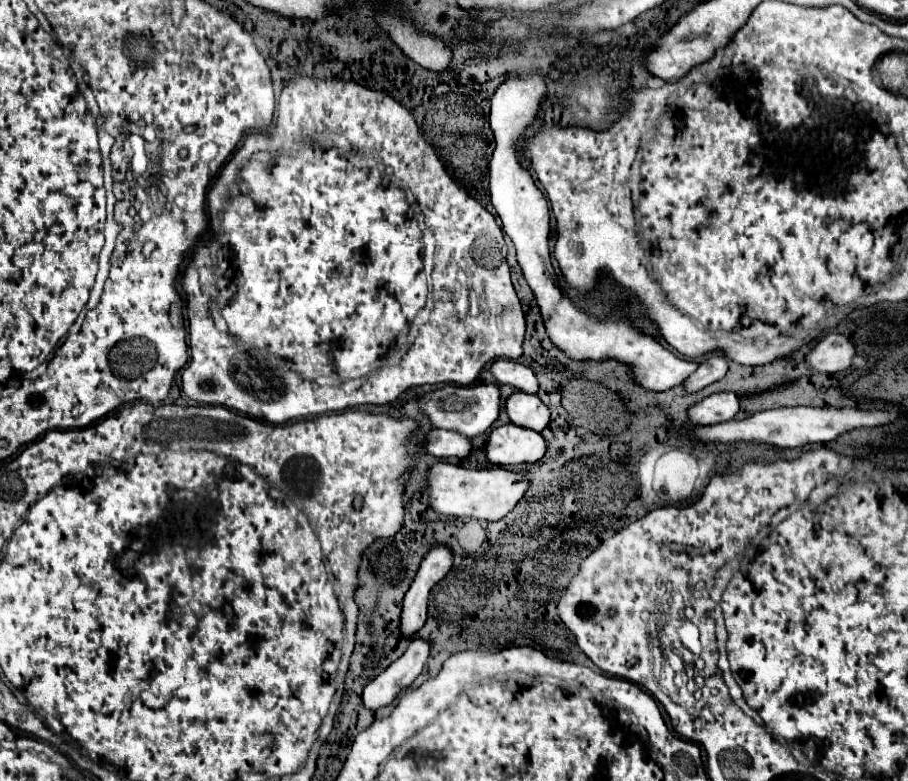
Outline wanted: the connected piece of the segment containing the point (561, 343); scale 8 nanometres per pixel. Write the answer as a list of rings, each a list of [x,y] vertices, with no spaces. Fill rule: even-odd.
[[[539,73],[527,77],[507,79],[491,99],[491,129],[497,139],[497,149],[489,163],[491,175],[491,203],[503,219],[503,231],[511,237],[523,277],[533,291],[535,303],[543,317],[547,337],[573,361],[609,361],[617,359],[631,367],[631,379],[649,391],[667,391],[681,385],[695,369],[697,363],[681,359],[665,349],[657,339],[639,333],[627,319],[597,321],[587,317],[567,293],[561,293],[557,275],[553,271],[549,250],[549,209],[543,193],[535,187],[531,175],[521,167],[517,139],[531,125],[545,95],[545,83]]]

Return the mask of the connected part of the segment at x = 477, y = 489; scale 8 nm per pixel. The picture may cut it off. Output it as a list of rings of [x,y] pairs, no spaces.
[[[437,463],[429,471],[429,499],[437,513],[453,517],[475,517],[483,521],[501,521],[529,491],[529,477],[511,469],[465,469],[461,465]]]

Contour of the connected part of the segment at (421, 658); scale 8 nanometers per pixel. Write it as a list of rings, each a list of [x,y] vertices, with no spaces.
[[[413,639],[407,651],[365,687],[363,705],[371,711],[389,705],[403,689],[407,689],[421,675],[423,665],[429,659],[431,647],[433,645],[427,639]]]

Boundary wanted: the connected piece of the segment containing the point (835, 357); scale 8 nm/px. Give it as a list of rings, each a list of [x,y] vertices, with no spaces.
[[[829,333],[815,343],[815,349],[807,353],[807,363],[815,371],[831,375],[849,369],[857,353],[857,347],[847,337]]]

